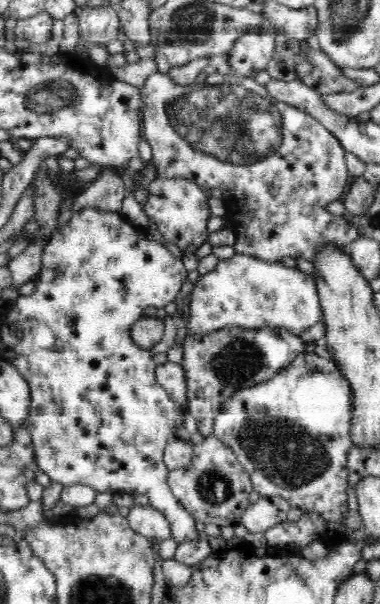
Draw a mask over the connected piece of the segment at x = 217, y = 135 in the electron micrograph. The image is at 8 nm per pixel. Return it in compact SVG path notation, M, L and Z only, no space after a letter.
M218 71L208 75L205 83L201 86L179 86L172 82L171 78L168 77L168 73L153 72L143 84L140 90L140 97L146 106L142 115L143 136L145 136L144 140L151 145L151 161L157 167L155 178L186 178L198 184L206 192L213 190L213 188L219 188L223 193L222 199L225 202L229 200L238 202L241 206L241 211L237 216L228 216L228 227L236 236L233 245L235 252L248 254L265 262L281 263L289 262L289 258L302 258L312 263L325 248L335 248L338 249L338 252L344 252L352 242L359 238L358 230L350 225L347 215L335 215L325 210L327 204L341 198L341 194L345 192L345 186L347 186L347 176L350 176L350 174L346 167L346 151L343 149L343 145L341 145L339 139L331 131L325 128L325 125L317 121L316 118L313 118L313 115L307 114L304 110L295 108L280 100L275 100L272 96L269 96L265 85L259 84L254 78L247 76L236 77L233 74L223 76Z

